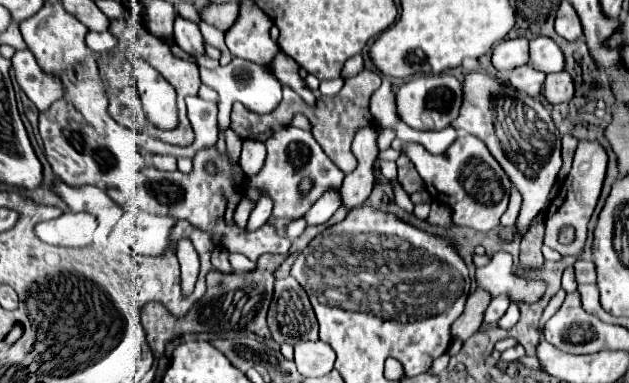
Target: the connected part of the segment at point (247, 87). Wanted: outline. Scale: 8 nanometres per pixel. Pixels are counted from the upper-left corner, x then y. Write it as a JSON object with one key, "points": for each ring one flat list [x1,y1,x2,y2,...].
{"points":[[233,57,229,65,225,67,217,67,217,69,201,69,201,83,215,89,219,93,218,103,218,127,219,139,217,141,217,151,223,153,226,151,226,143,224,138,224,130,230,126,230,113,232,105,235,101,243,103,247,109,255,111,255,113,267,113,273,111,282,100,282,85,277,81,277,77,263,65,251,63,247,59,239,59]]}

